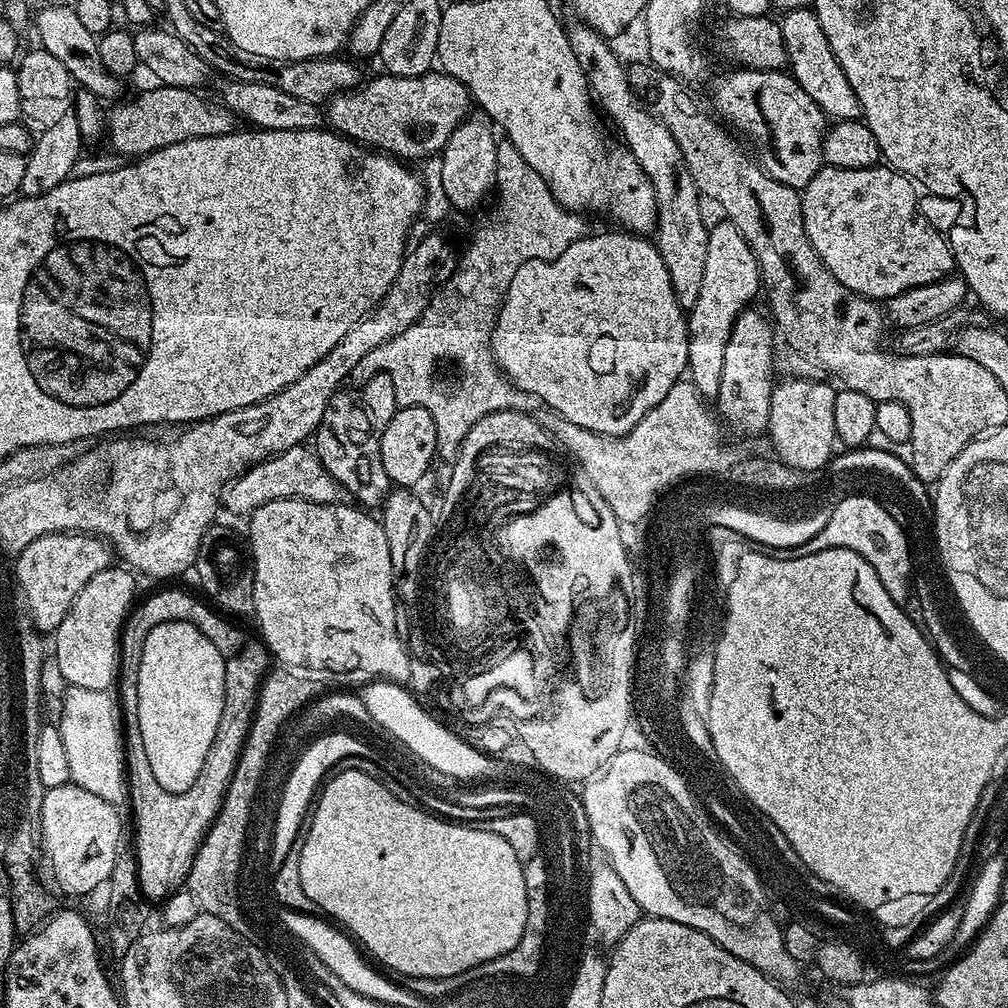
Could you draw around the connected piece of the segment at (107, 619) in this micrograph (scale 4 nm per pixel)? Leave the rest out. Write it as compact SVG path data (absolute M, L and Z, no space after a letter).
M109 566L94 574L94 578L90 578L90 582L86 582L86 586L78 590L78 598L74 598L66 618L62 618L62 622L56 627L54 659L58 662L58 670L62 670L62 678L66 678L71 687L106 692L117 683L120 630L134 604L132 595L136 592L137 577L127 567L116 567Z

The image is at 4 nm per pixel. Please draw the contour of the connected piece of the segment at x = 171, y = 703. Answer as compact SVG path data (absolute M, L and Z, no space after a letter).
M175 620L174 622L162 622L146 634L146 642L142 646L142 662L138 666L136 675L136 713L138 714L138 726L146 746L146 758L151 762L154 770L154 778L158 778L158 786L162 790L170 789L171 792L182 792L190 790L196 784L196 779L200 773L202 758L210 754L210 742L214 742L214 734L218 730L218 718L222 718L222 702L224 701L224 662L225 659L219 653L218 647L210 642L209 638L198 626L194 626L185 620Z

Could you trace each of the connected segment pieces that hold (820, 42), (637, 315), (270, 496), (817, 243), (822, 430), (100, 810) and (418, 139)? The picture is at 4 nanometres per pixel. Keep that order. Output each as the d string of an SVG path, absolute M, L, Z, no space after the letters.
M811 7L799 8L793 12L784 12L779 21L780 33L788 55L787 67L795 78L810 94L814 102L824 111L825 117L836 120L854 120L858 116L856 95L838 62L834 58L834 50L830 50L830 42L826 42L826 34L822 34L822 22L818 22L815 11Z
M627 230L616 232L600 232L584 236L575 240L557 260L531 260L514 274L510 286L504 291L504 302L500 305L500 312L496 315L496 326L492 330L492 356L501 372L524 392L542 398L545 409L551 409L562 418L574 422L574 426L582 426L586 430L594 430L603 436L624 436L631 432L633 426L640 420L641 413L653 403L661 400L665 392L672 389L674 376L668 372L656 372L656 368L680 368L688 366L688 321L682 301L676 296L675 288L671 284L670 274L663 264L655 243L640 234L633 234Z
M304 444L291 447L290 450L252 465L221 493L223 509L242 516L251 515L251 512L265 505L266 502L286 499L306 500L324 505L353 503L349 491L325 470L315 451Z
M825 166L802 189L802 214L806 234L822 262L846 286L858 296L867 296L877 302L901 295L908 288L942 280L953 271L952 249L948 241L916 209L916 192L913 181L895 168L834 168Z
M784 380L775 385L770 398L770 414L768 415L767 435L772 435L772 444L780 455L782 463L789 469L812 470L819 473L821 468L827 469L829 461L834 456L832 447L837 447L838 441L834 430L834 398L837 389L823 384L820 380Z
M74 783L47 789L39 810L40 840L44 846L47 863L52 866L56 884L68 896L84 896L95 888L103 889L111 878L115 858L122 851L120 845L120 816L113 805L107 804L90 790L82 790Z
M433 70L424 76L390 76L380 74L377 80L361 83L351 92L338 92L326 104L326 120L339 135L356 141L361 146L394 156L404 162L420 160L423 156L435 157L444 151L453 130L469 115L468 91L452 76Z

